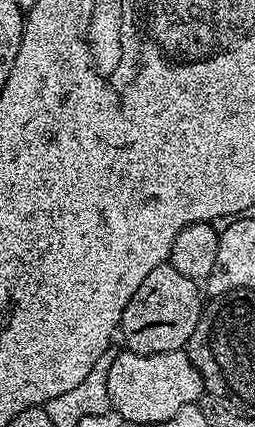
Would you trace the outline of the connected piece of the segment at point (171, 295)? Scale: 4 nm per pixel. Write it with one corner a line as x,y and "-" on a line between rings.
171,262
150,270
142,286
134,290
134,298
126,302
126,310
122,310
118,332
121,337
124,335
123,347
143,356
187,349
190,334
194,334
194,326
200,321
200,288
197,281
186,278
186,274
178,274

